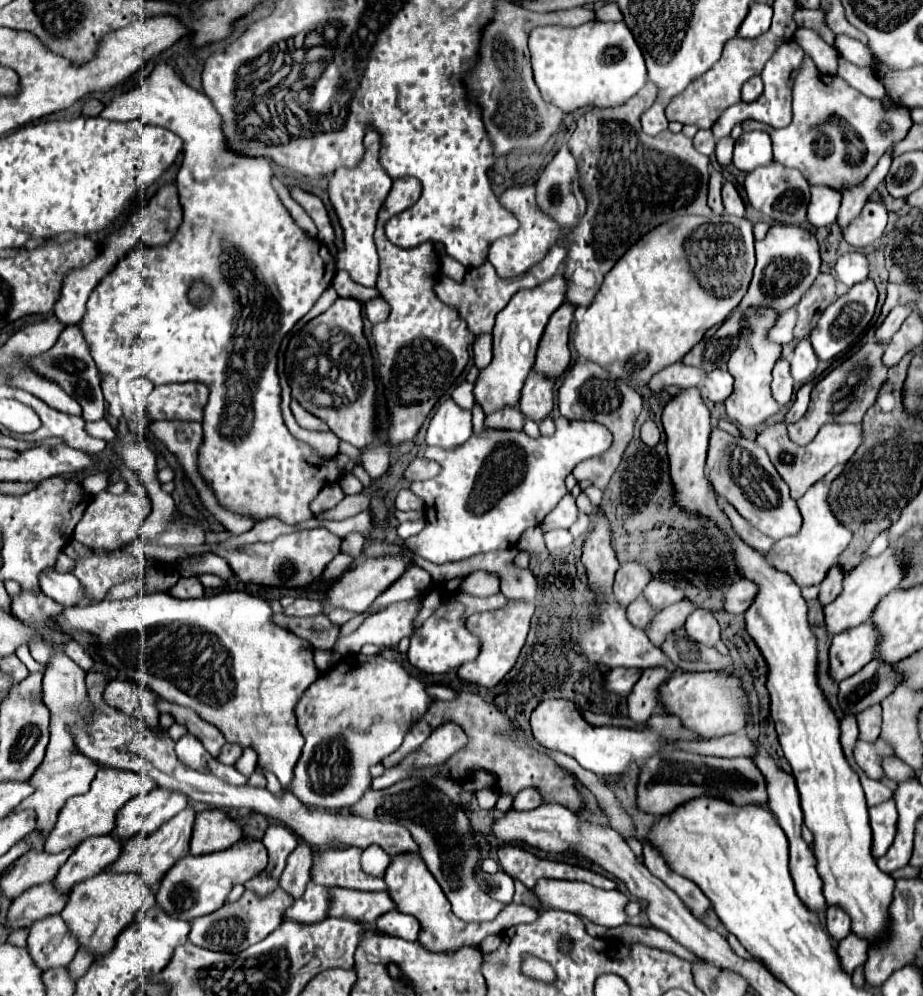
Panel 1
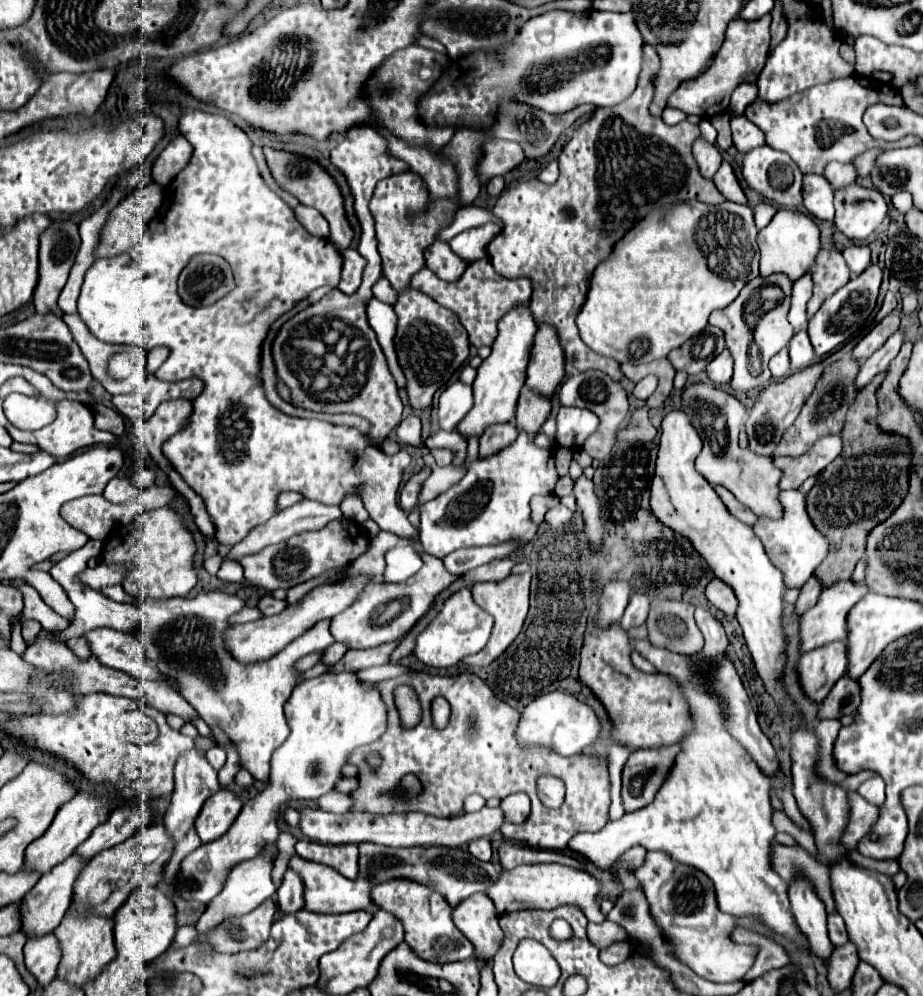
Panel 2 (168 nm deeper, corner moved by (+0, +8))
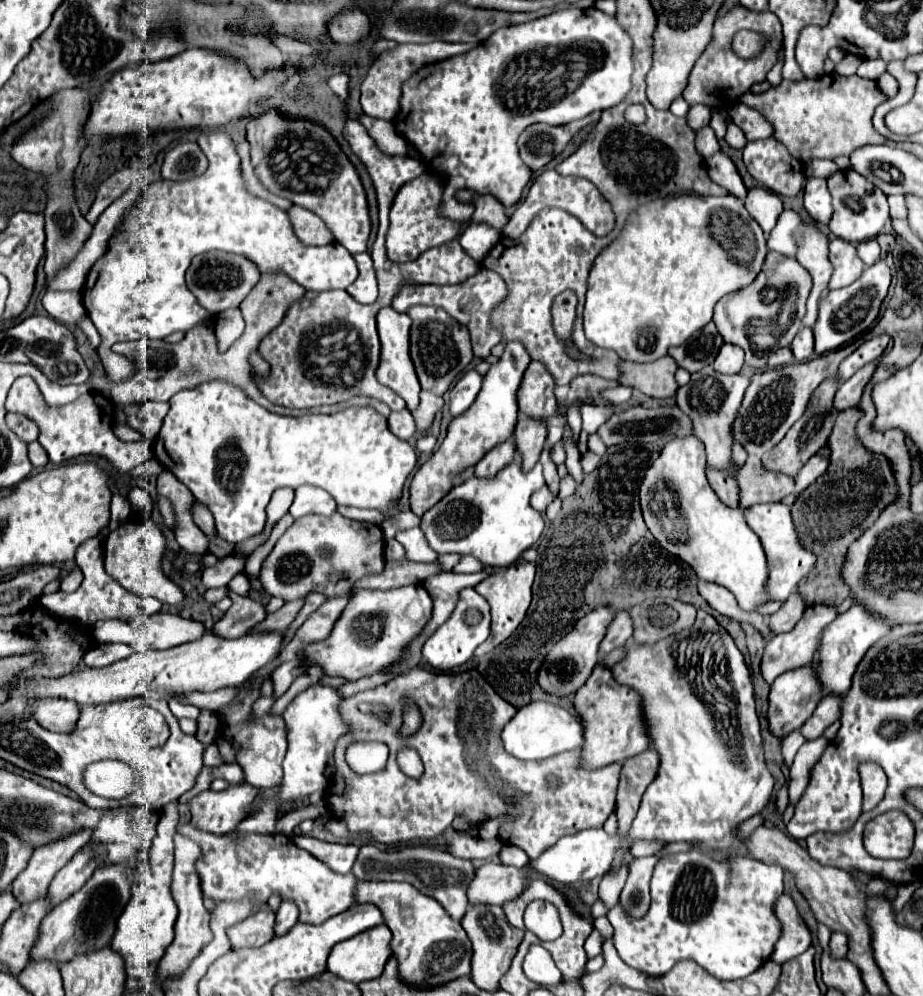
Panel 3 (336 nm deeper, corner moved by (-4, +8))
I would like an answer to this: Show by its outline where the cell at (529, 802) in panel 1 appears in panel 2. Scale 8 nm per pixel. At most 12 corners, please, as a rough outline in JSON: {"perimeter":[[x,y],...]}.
{"perimeter":[[513,793],[501,801],[507,821],[521,823],[529,815],[529,797]]}

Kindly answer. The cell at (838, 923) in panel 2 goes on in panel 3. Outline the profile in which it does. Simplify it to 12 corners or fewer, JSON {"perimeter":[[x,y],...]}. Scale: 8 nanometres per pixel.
{"perimeter":[[833,933],[829,941],[829,955],[843,959],[847,955],[847,937]]}

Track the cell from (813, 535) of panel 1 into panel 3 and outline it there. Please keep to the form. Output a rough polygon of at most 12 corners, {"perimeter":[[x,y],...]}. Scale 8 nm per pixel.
{"perimeter":[[783,503],[751,505],[767,557],[765,587],[785,601],[813,567]]}

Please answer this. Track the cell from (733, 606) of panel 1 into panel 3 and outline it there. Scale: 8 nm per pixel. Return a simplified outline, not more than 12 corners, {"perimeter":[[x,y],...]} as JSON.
{"perimeter":[[699,581],[697,589],[715,611],[751,621],[729,589]]}

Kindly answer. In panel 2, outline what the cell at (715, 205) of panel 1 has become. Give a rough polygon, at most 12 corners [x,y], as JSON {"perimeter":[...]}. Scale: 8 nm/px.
{"perimeter":[[697,139],[693,155],[701,175],[713,179],[723,163],[717,147]]}

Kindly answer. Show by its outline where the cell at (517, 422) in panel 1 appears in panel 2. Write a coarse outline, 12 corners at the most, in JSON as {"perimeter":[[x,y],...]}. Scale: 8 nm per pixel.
{"perimeter":[[511,423],[489,425],[481,435],[479,453],[495,453],[515,441]]}

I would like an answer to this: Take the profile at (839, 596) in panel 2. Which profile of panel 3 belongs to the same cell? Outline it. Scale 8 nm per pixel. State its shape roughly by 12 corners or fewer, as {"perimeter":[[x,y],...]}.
{"perimeter":[[813,605],[791,631],[767,643],[761,675],[811,663],[821,631],[837,613]]}

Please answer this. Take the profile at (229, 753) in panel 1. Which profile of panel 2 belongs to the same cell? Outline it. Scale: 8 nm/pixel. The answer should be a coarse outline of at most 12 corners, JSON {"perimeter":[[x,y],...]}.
{"perimeter":[[221,747],[207,751],[209,761],[217,771],[225,765],[225,751]]}

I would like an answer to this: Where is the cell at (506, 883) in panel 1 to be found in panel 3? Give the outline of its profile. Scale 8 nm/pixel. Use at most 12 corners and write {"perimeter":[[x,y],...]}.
{"perimeter":[[367,843],[359,881],[407,881],[455,921],[469,907],[475,865],[425,847]]}

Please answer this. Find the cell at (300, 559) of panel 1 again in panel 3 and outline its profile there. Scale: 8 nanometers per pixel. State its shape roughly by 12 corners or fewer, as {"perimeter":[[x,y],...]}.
{"perimeter":[[305,515],[259,579],[283,601],[383,573],[379,525]]}

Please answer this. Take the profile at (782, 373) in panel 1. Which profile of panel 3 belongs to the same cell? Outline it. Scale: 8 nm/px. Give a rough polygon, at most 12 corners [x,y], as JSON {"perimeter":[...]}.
{"perimeter":[[789,347],[775,349],[769,355],[769,367],[783,367],[793,363]]}

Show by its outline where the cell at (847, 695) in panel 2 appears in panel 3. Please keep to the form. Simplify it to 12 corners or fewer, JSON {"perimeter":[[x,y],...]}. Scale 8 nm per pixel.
{"perimeter":[[825,695],[799,729],[807,741],[821,737],[841,715],[839,695]]}

